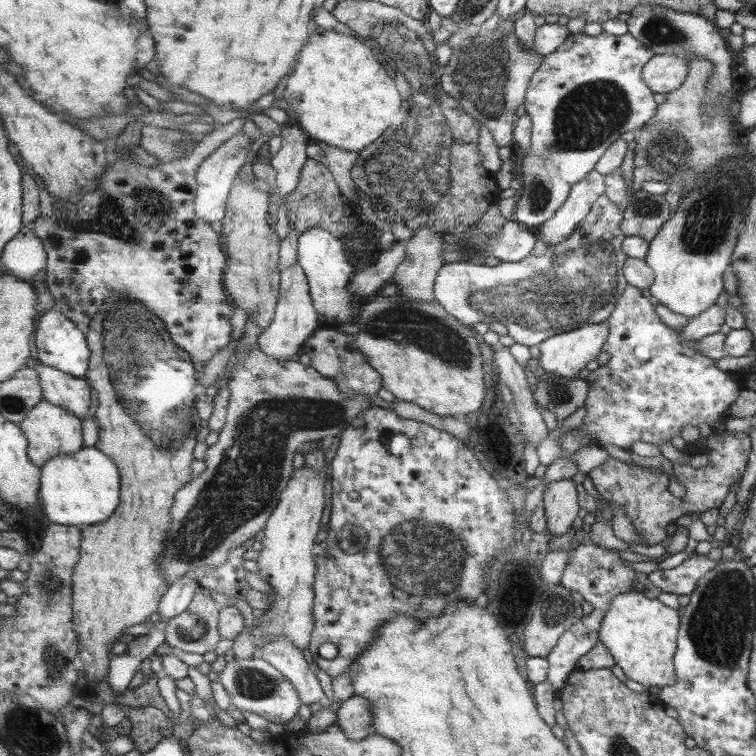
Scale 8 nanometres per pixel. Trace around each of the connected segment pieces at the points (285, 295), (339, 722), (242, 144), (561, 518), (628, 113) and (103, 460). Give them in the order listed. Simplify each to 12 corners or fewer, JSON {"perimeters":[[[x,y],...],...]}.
{"perimeters":[[[281,267],[259,349],[287,360],[317,328],[303,269]],[[365,698],[341,701],[335,726],[348,740],[371,734],[371,710]],[[237,133],[207,155],[193,178],[195,214],[222,220],[249,144]],[[575,482],[542,485],[546,532],[561,536],[582,514]],[[577,33],[527,86],[512,220],[538,228],[653,118],[654,51]],[[99,448],[59,455],[42,468],[51,523],[107,520],[121,479]]]}

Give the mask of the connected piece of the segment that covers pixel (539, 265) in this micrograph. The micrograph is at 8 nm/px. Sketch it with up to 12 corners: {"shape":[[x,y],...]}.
{"shape":[[621,206],[560,244],[445,263],[434,299],[515,343],[605,322],[628,285]]}

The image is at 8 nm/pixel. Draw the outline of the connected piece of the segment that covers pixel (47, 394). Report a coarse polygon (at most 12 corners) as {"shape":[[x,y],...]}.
{"shape":[[42,365],[44,400],[85,420],[91,408],[88,380]]}

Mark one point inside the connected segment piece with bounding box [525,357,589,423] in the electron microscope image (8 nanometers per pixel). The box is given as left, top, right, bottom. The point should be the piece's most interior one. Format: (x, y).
(562, 397)

